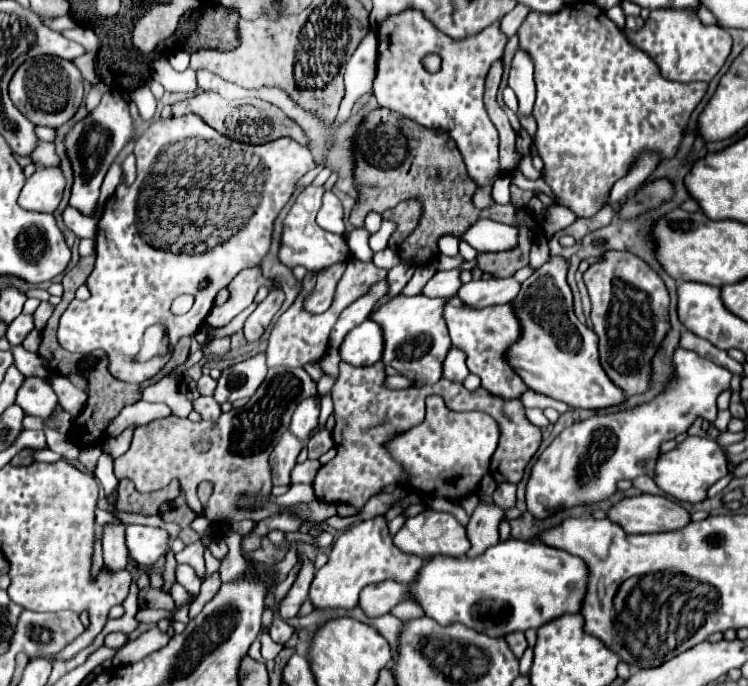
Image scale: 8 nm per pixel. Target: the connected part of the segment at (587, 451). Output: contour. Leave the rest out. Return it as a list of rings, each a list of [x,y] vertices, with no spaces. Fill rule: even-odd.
[[[675,348],[673,374],[659,396],[629,410],[575,422],[541,452],[525,488],[527,510],[537,518],[545,518],[551,510],[605,500],[617,490],[621,478],[633,480],[647,470],[653,472],[663,440],[673,440],[677,434],[687,432],[697,418],[715,420],[717,396],[729,388],[731,376],[727,368],[717,366],[697,352]],[[637,460],[647,460],[647,470],[639,468]]]

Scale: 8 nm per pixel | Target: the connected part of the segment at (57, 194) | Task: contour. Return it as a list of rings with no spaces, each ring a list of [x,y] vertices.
[[[37,168],[19,194],[19,206],[31,212],[55,212],[63,198],[65,178],[59,168]]]

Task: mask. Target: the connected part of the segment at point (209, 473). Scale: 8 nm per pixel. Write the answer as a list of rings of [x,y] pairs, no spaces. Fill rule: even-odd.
[[[269,368],[267,378],[253,398],[243,408],[231,408],[217,422],[191,422],[187,418],[167,416],[135,428],[131,448],[115,460],[115,476],[119,480],[133,480],[139,492],[161,490],[177,478],[185,490],[191,510],[211,522],[239,522],[245,518],[259,522],[269,518],[279,512],[281,506],[267,504],[265,510],[247,512],[237,510],[235,502],[241,494],[271,494],[271,466],[267,464],[269,454],[279,442],[279,436],[283,436],[289,428],[297,404],[315,394],[315,382],[303,368]],[[203,480],[213,484],[213,494],[205,506],[197,498],[197,486]]]

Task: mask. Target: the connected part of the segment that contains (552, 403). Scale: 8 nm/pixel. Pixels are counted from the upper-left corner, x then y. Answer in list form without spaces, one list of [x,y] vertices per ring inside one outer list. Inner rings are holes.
[[[527,390],[527,392],[523,392],[523,396],[519,396],[519,402],[525,406],[525,408],[541,408],[541,410],[545,410],[545,408],[555,408],[557,412],[565,412],[565,404],[563,402],[557,402],[557,400],[553,400],[553,398],[547,398],[547,396],[543,396],[543,394],[537,394],[537,392],[533,392],[533,390]]]

